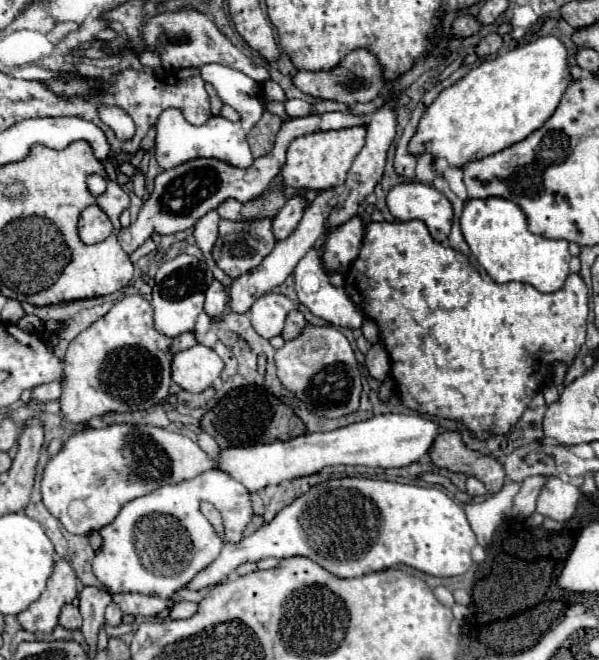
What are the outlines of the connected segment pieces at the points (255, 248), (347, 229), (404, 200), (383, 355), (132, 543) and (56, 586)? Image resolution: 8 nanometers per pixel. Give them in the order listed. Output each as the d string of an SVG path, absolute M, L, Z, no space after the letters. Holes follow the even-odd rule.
M257 219L257 221L219 221L219 237L213 249L215 263L231 277L237 279L243 273L249 273L253 267L257 267L263 257L271 253L275 247L275 237L271 233L271 219Z
M355 215L345 225L341 225L337 231L325 235L323 263L325 263L327 271L345 273L349 269L349 263L353 263L353 259L359 253L363 233L365 233L363 221L359 219L359 215Z
M419 181L399 183L387 193L387 207L397 221L425 221L435 241L445 241L449 237L453 207L433 185Z
M381 343L373 345L369 349L369 353L365 355L365 365L369 369L369 375L377 381L385 381L391 373L391 367L389 367L389 357L387 357L387 351L383 349Z
M207 471L195 479L175 485L163 485L143 497L123 505L115 521L99 529L103 545L95 551L93 573L97 581L113 593L141 593L171 599L173 593L215 561L223 545L243 539L243 531L253 517L251 493L223 471ZM201 501L209 501L223 517L225 539L217 535L213 525L201 513Z
M59 559L47 581L43 595L23 613L17 615L19 625L31 633L51 633L57 625L63 605L73 603L77 597L77 577L69 561Z

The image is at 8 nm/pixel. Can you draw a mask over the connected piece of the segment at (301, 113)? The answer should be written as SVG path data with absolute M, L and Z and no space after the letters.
M289 99L289 101L285 101L285 111L287 111L289 117L307 117L307 115L313 115L311 103L307 103L303 99Z

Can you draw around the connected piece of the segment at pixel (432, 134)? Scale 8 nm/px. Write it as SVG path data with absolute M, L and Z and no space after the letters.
M555 35L533 39L523 47L511 49L495 59L487 59L479 67L471 69L459 85L451 85L451 89L443 89L443 93L439 93L439 97L431 103L431 109L423 115L417 135L411 139L411 153L431 153L433 161L437 157L445 157L453 167L463 167L469 161L503 151L537 131L555 113L571 83L567 49Z

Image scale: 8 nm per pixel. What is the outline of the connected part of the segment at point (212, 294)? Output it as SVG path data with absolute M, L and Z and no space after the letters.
M213 281L205 293L205 313L209 319L219 319L227 307L227 291L219 281Z

